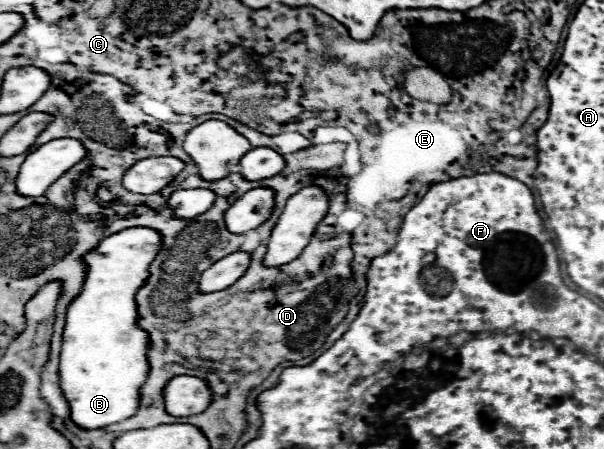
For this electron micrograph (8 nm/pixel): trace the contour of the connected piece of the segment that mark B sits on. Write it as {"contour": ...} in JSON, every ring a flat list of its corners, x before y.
{"contour":[[128,228,128,230,116,232,116,234,112,234,112,236,104,238,104,240,100,240,94,250,86,252,86,254,82,256,82,262,84,262,84,266,86,266,86,280,84,280,84,286,82,286,80,294,78,294,78,296,68,304,68,308,66,308,66,326,64,326,62,350,60,350,60,386,62,386,64,398,68,400,68,406,70,406,70,420,72,420,78,428,82,428,82,430,98,430,98,428,104,428,104,426,122,422,122,420,134,416,134,412,136,412,136,408,138,408,140,388,142,388,142,384,146,382,146,376,148,376,148,360,146,360,148,334,138,328,138,314,136,314,134,294,138,292,140,286,144,286,144,282,146,282,146,278,148,278,148,266,150,266,150,262,154,260,154,256,160,252,160,248,162,248,162,236,160,236,156,230,150,230,150,228]]}

